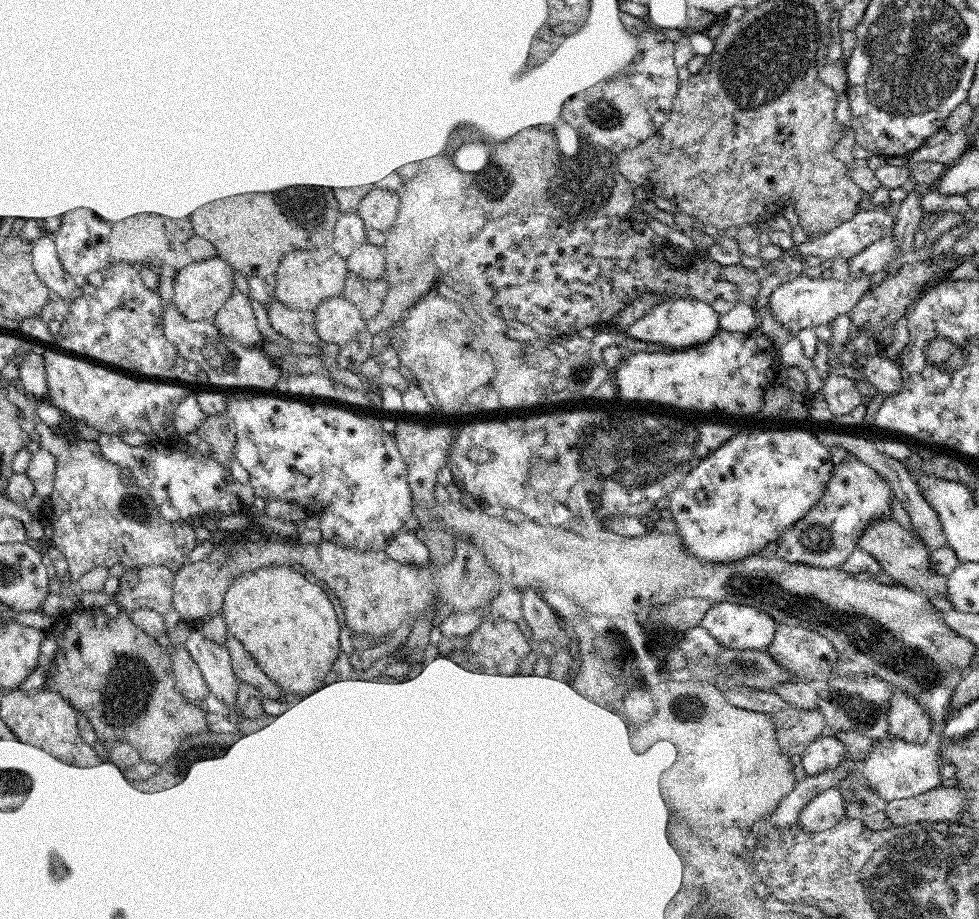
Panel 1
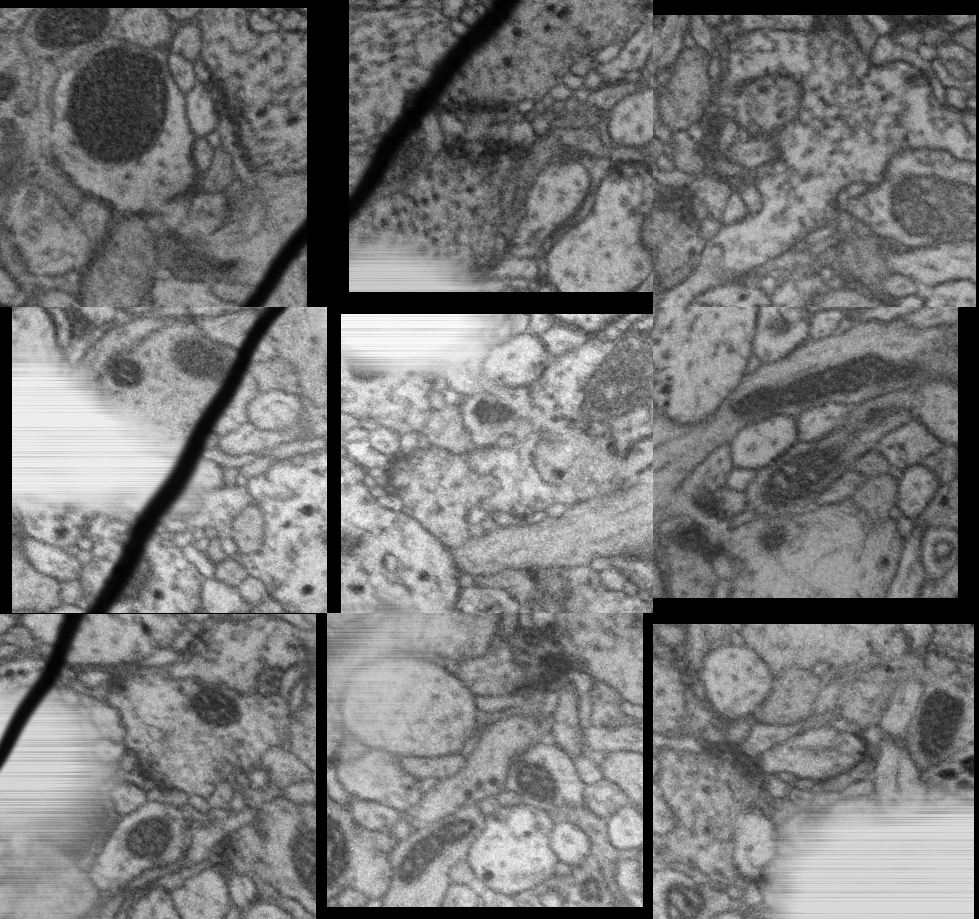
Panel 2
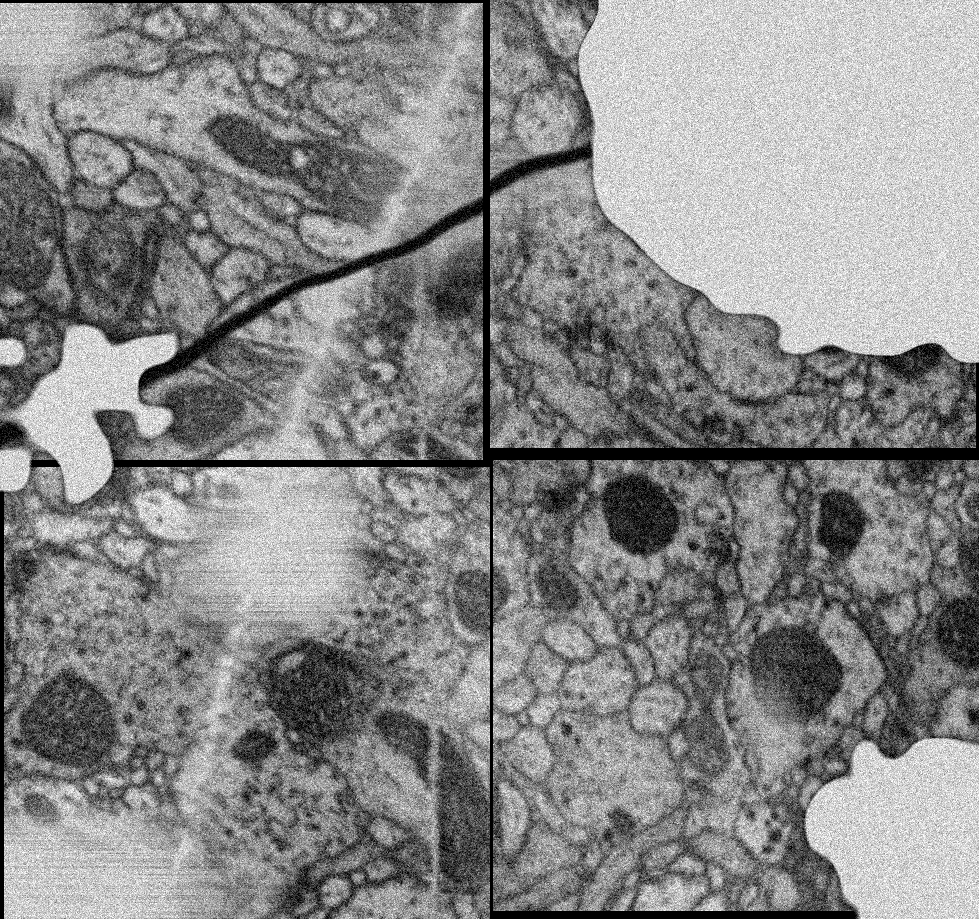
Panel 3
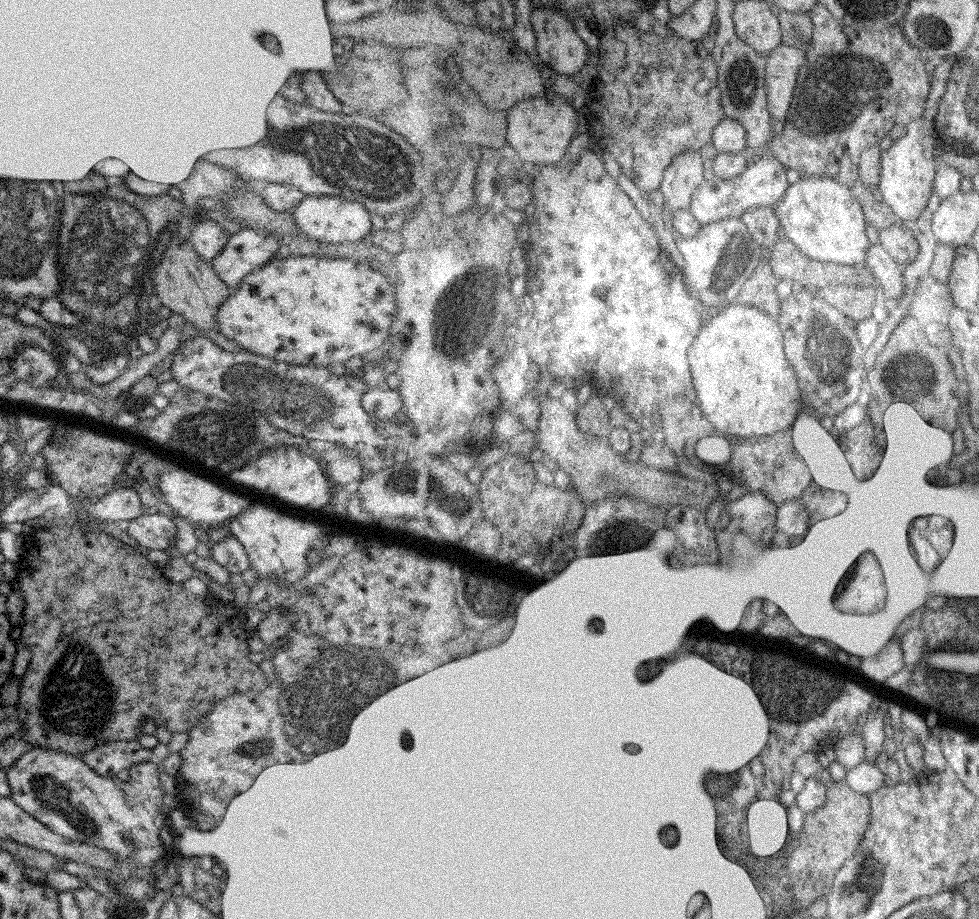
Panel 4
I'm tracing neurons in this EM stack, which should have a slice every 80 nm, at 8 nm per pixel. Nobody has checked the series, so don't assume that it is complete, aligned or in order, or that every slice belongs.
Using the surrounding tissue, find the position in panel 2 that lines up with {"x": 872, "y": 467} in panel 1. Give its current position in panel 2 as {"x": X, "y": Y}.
{"x": 801, "y": 267}

